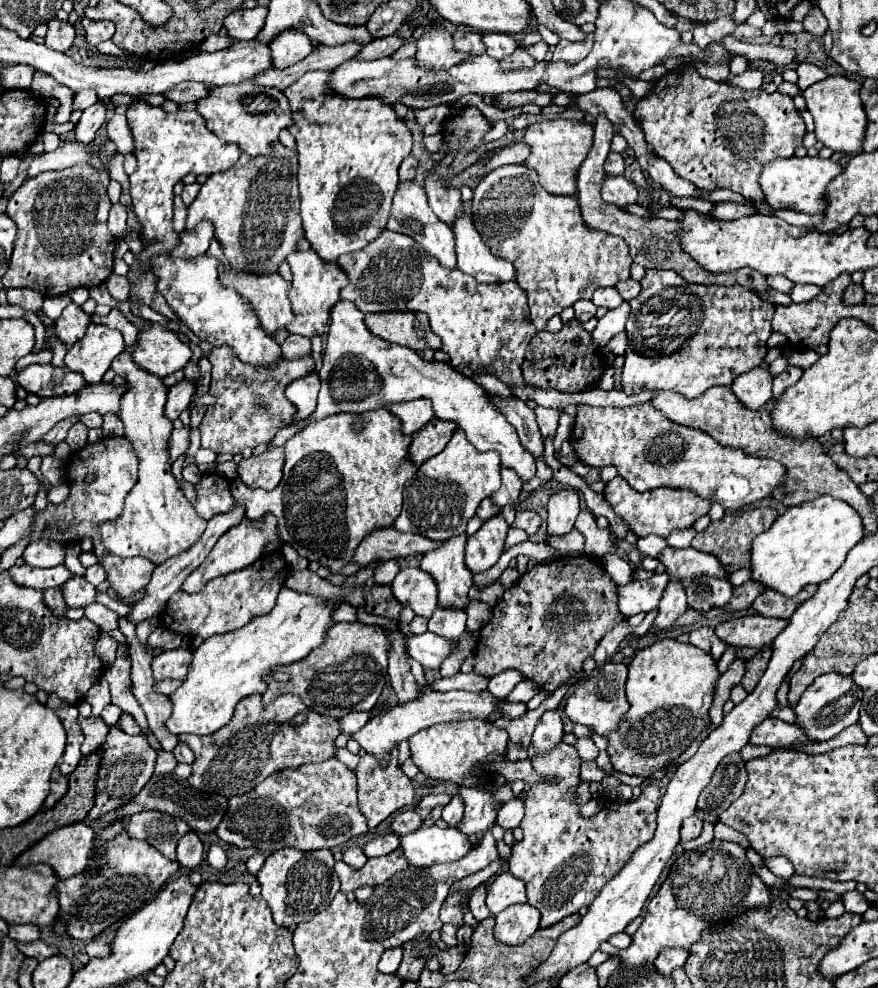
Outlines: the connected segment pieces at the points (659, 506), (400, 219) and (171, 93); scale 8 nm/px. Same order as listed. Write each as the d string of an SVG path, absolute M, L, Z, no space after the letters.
M623 477L611 479L605 485L605 493L603 495L605 495L607 503L613 507L613 511L627 521L629 529L637 537L647 537L651 533L655 533L659 537L667 537L673 529L687 529L687 527L691 527L699 517L707 515L707 511L711 509L709 501L697 497L697 493L693 493L689 489L661 487L661 489L639 493L639 491L631 489L629 483Z
M399 181L397 191L393 195L393 205L391 205L391 213L387 219L387 229L395 231L395 233L403 233L403 235L411 235L421 247L425 247L425 251L433 257L437 257L441 261L441 265L445 265L447 269L457 267L457 255L453 253L453 231L447 223L443 223L427 205L427 197L423 187L417 181Z
M181 83L163 93L165 99L175 101L175 103L187 103L187 101L197 101L197 97L203 97L205 93L205 83Z

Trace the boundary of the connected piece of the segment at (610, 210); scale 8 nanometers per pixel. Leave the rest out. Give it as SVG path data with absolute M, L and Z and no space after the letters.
M599 115L595 121L595 135L593 135L593 145L589 149L587 159L581 163L579 169L579 177L577 177L577 189L579 189L579 207L581 207L581 215L585 219L585 223L593 229L601 229L605 233L611 235L621 235L625 239L625 243L631 247L631 257L635 263L639 263L645 269L671 269L675 273L679 273L681 277L685 277L687 283L717 283L717 285L745 285L749 289L755 289L755 293L763 293L769 289L769 285L765 283L765 277L761 277L761 273L753 271L753 269L737 269L731 273L705 273L705 269L701 269L695 261L689 261L689 257L685 257L685 253L681 253L681 245L677 245L677 237L673 237L673 229L677 227L677 221L669 221L669 219L645 219L645 217L637 217L637 215L629 215L625 211L621 211L615 205L609 205L601 199L599 189L601 189L601 181L605 177L603 171L603 163L605 157L609 153L609 143L613 137L613 123L605 117Z

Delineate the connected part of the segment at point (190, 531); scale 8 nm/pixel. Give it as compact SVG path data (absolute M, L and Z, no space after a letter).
M123 351L111 365L117 375L125 375L129 383L127 393L121 399L121 421L125 423L125 437L131 441L135 455L139 459L139 481L129 491L123 515L117 521L101 525L101 537L105 547L119 557L137 557L139 543L141 555L147 557L155 566L161 565L169 557L185 551L193 545L205 531L207 521L197 515L195 507L185 499L181 483L171 471L169 459L169 437L173 431L171 419L165 417L167 387L163 381L143 369L137 369L131 361L131 351Z

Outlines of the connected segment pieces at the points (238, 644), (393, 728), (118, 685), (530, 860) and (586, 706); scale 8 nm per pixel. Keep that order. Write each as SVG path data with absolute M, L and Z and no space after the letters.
M283 587L277 605L265 617L255 617L243 629L225 635L213 635L205 639L193 655L189 673L183 685L169 697L173 703L171 717L165 721L165 727L173 735L195 733L211 735L225 727L235 711L235 705L253 695L265 693L267 685L261 679L263 673L279 665L289 665L301 661L309 655L321 641L331 625L331 611L341 601L321 599L317 595L297 593Z
M447 691L447 693L425 693L421 695L417 701L409 701L407 705L395 705L387 711L377 713L365 727L361 727L357 733L353 733L351 737L369 753L373 755L383 767L391 761L391 751L403 741L409 739L411 735L415 735L417 731L437 725L437 723L445 723L445 721L463 721L463 719L487 719L489 713L493 713L495 709L501 709L505 713L505 717L521 717L523 713L527 713L527 705L525 703L507 703L507 701L497 701L495 697L489 697L487 691L483 691L481 695L477 693L467 693L467 691Z
M119 643L117 649L117 659L111 665L111 669L107 669L105 679L111 687L111 703L115 703L117 707L121 707L125 713L131 713L133 719L137 721L137 725L143 729L143 735L147 737L149 745L157 751L161 749L161 743L157 741L157 737L151 733L145 713L141 709L141 705L137 703L137 699L131 693L131 679L129 679L129 671L131 671L131 659L127 653L127 647L123 643Z
M559 743L549 753L531 757L533 769L541 775L557 777L557 783L535 783L525 797L525 817L521 821L523 841L513 845L509 871L525 881L527 903L539 909L539 927L551 927L567 915L589 907L597 893L611 881L631 859L635 849L649 843L655 833L659 787L649 783L643 787L639 799L621 803L619 807L605 805L595 817L579 817L575 803L579 785L581 759L573 745Z
M605 663L597 665L587 679L577 683L575 691L567 697L565 715L573 723L581 723L589 727L597 735L607 735L627 713L629 703L625 697L625 681L627 681L627 665L625 663Z

